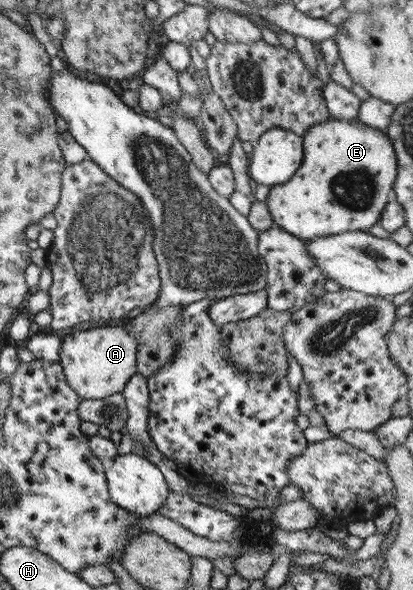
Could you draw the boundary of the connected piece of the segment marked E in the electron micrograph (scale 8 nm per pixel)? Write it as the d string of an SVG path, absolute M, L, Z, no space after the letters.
M328 118L308 127L301 138L301 165L289 181L270 186L264 201L273 223L302 241L314 237L334 236L346 231L366 232L377 224L380 212L390 201L397 169L394 148L385 132L370 128L358 119L344 122Z

